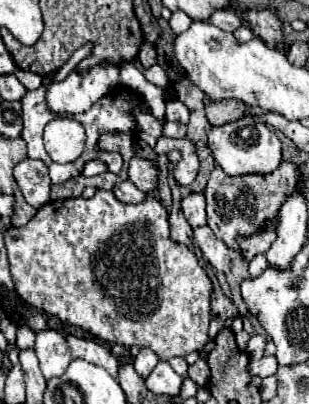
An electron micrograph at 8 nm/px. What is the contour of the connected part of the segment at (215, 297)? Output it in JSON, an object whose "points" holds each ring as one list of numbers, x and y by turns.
{"points":[[215,279,213,285,215,285,215,289,213,289,213,295,211,295,211,315,223,315,223,319,235,317,239,311,233,305,233,301,229,297,225,297,225,293,221,291,217,279]]}

